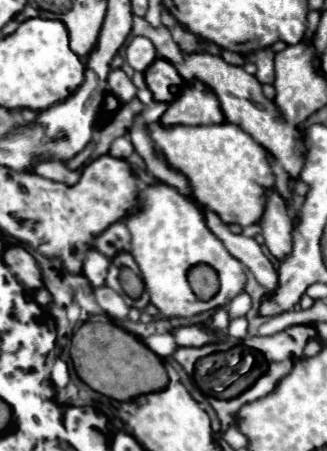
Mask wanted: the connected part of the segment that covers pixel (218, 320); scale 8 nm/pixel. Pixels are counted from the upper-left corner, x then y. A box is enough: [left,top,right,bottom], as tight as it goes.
[206,308,230,334]

